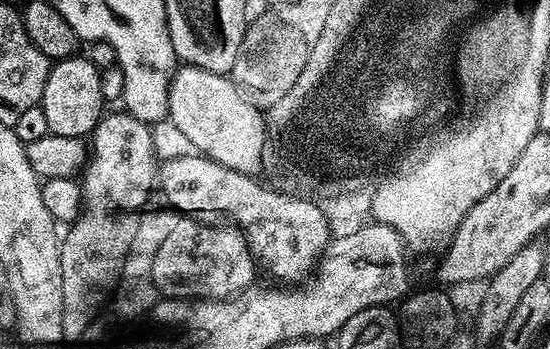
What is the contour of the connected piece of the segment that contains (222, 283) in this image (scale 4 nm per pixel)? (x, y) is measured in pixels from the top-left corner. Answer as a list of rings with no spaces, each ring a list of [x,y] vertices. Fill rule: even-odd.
[[[183,215],[176,229],[169,232],[167,239],[160,244],[157,251],[156,278],[152,282],[155,289],[169,299],[188,299],[190,301],[226,301],[229,297],[250,288],[254,284],[255,262],[249,255],[245,236],[240,229],[228,227],[220,229],[217,223],[206,223],[196,216]]]

